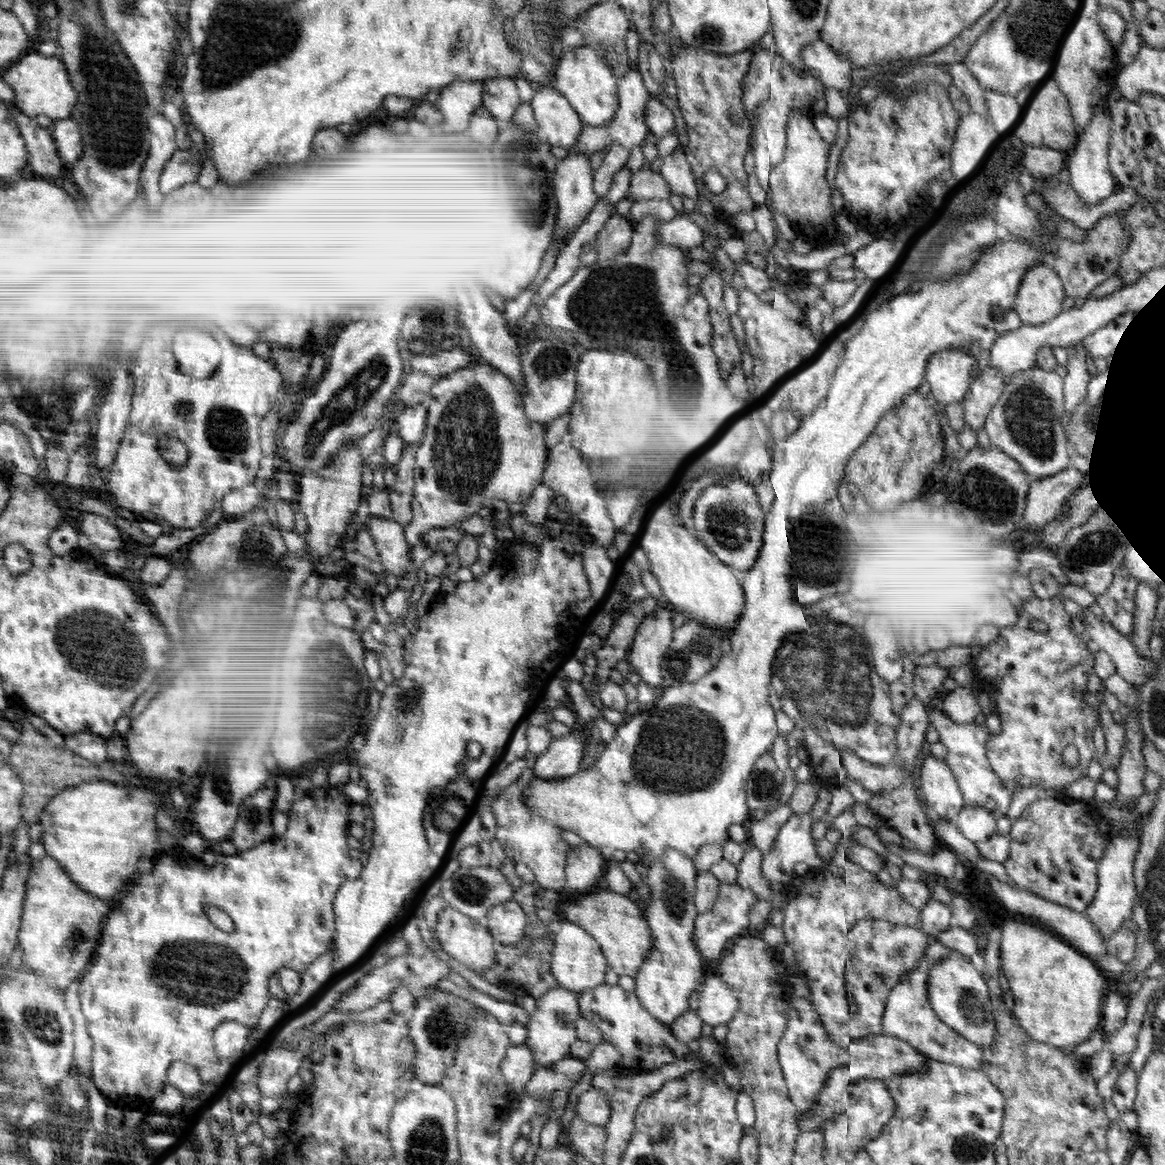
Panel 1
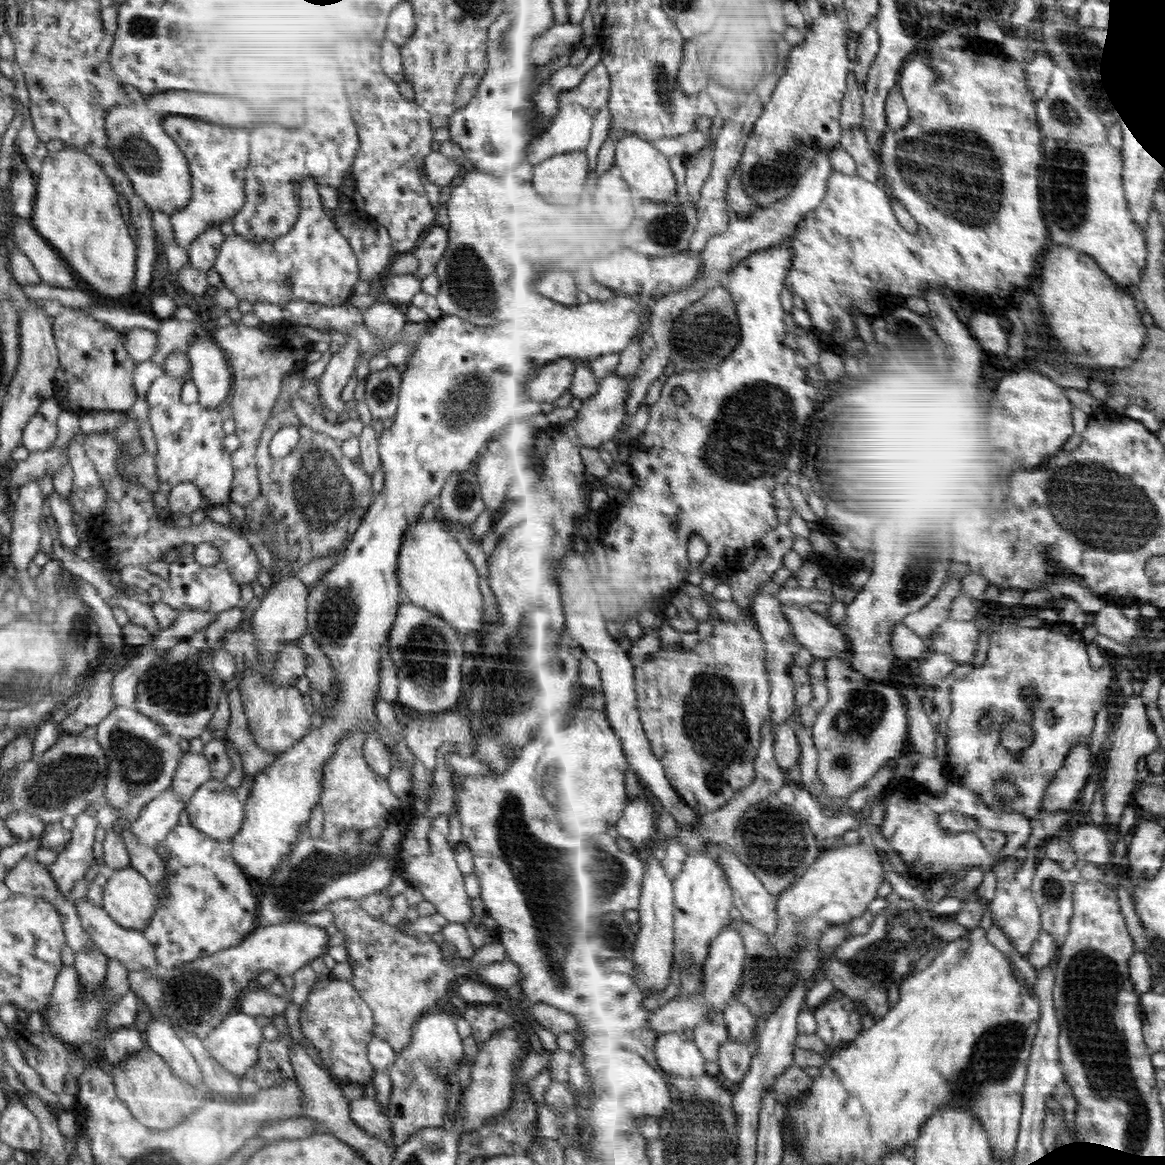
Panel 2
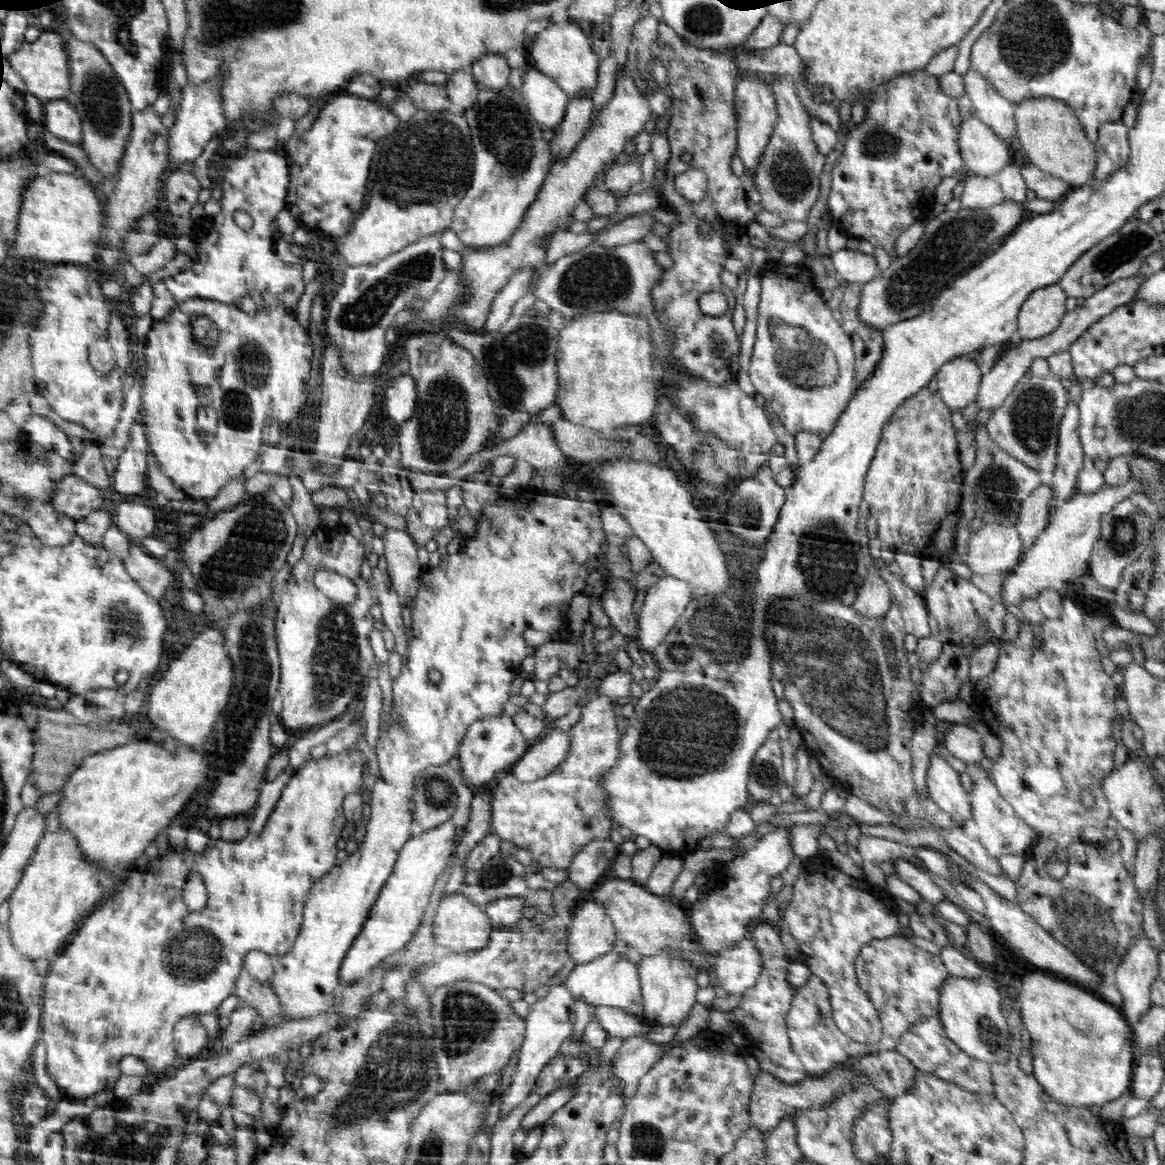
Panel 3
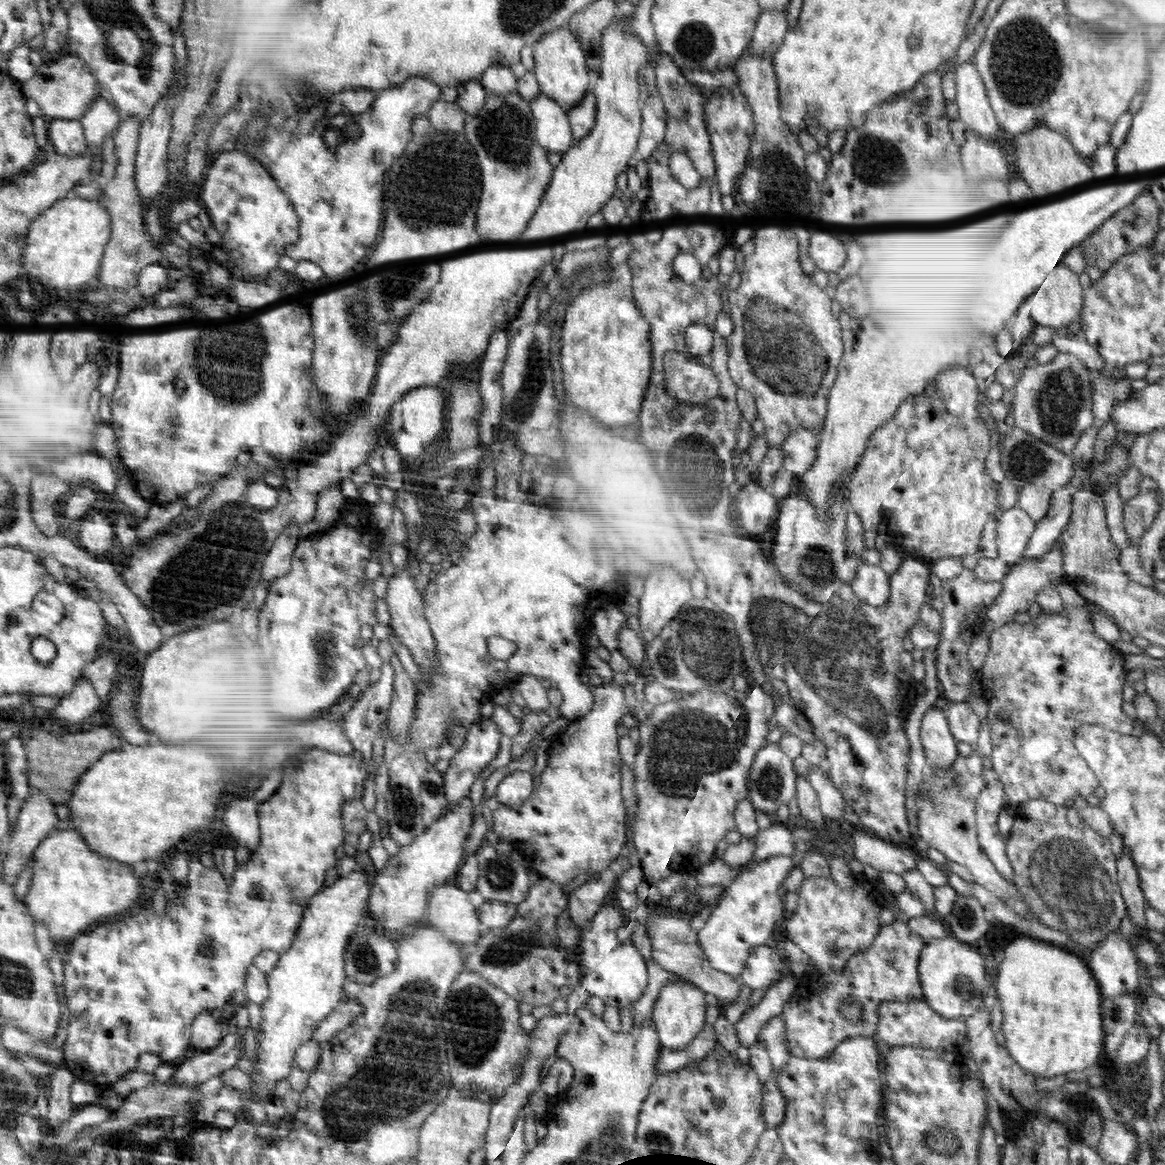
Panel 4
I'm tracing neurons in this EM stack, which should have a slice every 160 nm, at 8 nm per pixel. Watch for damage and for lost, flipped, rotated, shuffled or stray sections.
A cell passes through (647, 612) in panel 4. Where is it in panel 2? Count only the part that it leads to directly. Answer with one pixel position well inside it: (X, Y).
(493, 473)

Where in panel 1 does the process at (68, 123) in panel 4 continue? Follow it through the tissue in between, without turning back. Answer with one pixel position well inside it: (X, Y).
(66, 135)

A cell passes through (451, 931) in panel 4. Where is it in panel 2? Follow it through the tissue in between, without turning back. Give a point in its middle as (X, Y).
(645, 170)

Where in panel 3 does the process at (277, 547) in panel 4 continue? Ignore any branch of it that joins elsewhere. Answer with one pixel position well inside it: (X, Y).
(307, 517)

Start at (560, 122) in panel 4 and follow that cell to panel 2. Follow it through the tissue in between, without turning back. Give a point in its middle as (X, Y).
(678, 1056)

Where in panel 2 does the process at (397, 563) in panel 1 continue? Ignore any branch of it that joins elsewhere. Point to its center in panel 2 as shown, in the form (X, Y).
(811, 631)

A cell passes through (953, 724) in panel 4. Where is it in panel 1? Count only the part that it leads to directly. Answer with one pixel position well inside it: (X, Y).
(960, 705)

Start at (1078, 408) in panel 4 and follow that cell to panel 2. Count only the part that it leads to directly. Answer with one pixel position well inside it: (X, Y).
(141, 759)

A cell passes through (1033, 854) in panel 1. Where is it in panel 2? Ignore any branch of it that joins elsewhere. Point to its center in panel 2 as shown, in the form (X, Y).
(93, 370)

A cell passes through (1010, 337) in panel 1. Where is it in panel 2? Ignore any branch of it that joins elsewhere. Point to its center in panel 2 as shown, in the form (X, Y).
(159, 815)

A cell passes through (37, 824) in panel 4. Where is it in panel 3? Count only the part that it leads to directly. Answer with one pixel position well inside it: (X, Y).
(0, 883)

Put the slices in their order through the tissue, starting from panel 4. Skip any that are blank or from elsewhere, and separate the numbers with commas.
4, 3, 1, 2

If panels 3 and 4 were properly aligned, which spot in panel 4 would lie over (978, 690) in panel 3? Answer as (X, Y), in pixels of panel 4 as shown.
(982, 667)

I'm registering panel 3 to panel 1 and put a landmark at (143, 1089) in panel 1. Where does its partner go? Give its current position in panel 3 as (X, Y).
(100, 1086)

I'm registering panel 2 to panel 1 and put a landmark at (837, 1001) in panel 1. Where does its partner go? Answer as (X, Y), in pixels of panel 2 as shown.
(304, 190)

